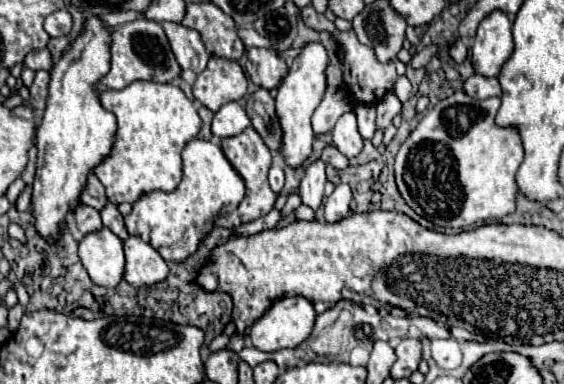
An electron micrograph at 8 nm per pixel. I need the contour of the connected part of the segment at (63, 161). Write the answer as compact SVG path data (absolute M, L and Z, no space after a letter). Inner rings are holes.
M89 19L81 35L69 45L69 51L51 69L49 99L41 127L37 129L37 173L33 183L33 213L35 227L43 237L55 239L59 225L65 221L65 211L79 205L83 179L103 157L109 155L115 137L115 115L105 111L95 93L99 75L107 73L109 29L99 19Z

